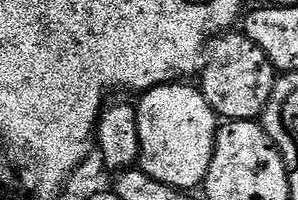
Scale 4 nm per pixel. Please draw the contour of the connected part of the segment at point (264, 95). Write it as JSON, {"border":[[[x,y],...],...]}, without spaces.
{"border":[[[225,33],[212,40],[207,58],[199,71],[199,86],[211,109],[222,120],[257,121],[264,116],[265,106],[267,101],[271,101],[271,93],[279,75],[259,45],[252,43],[244,33],[233,34]]]}

